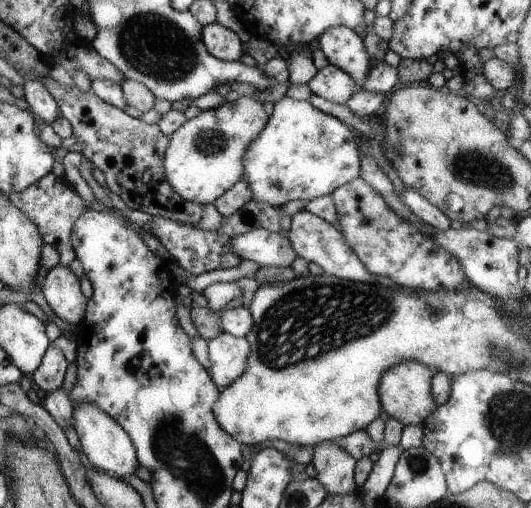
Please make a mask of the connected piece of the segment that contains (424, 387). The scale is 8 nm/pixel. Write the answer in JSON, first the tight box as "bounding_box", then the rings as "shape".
{"bounding_box":[380,360,438,425],"shape":[[[406,360],[395,368],[388,370],[380,382],[380,397],[382,409],[390,418],[400,421],[406,425],[421,425],[436,411],[438,407],[434,393],[432,392],[432,381],[436,369],[426,365]]]}

